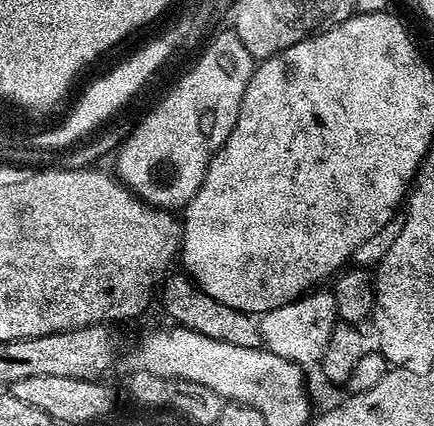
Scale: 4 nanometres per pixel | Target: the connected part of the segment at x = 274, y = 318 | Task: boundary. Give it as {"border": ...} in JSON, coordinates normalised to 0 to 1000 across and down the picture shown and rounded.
{"border":[[[719,683],[707,692],[694,692],[666,716],[624,725],[606,737],[597,746],[606,817],[620,819],[650,843],[668,843],[694,862],[735,859],[742,833],[751,833],[751,805],[760,805],[760,786],[779,761],[770,688],[737,685]]]}

